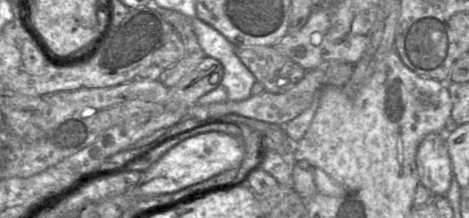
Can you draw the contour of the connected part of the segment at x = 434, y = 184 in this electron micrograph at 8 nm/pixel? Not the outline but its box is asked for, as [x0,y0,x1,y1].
[416,130,453,196]

